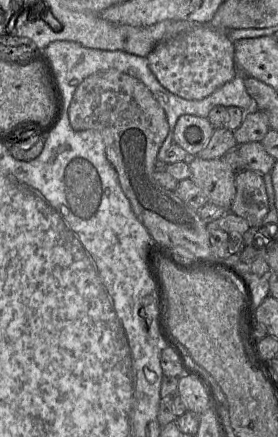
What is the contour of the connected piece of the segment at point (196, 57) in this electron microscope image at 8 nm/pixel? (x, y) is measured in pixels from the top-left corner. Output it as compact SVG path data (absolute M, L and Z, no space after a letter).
M194 25L190 30L159 42L146 57L160 84L188 100L200 100L238 75L234 43L226 31L210 25Z

